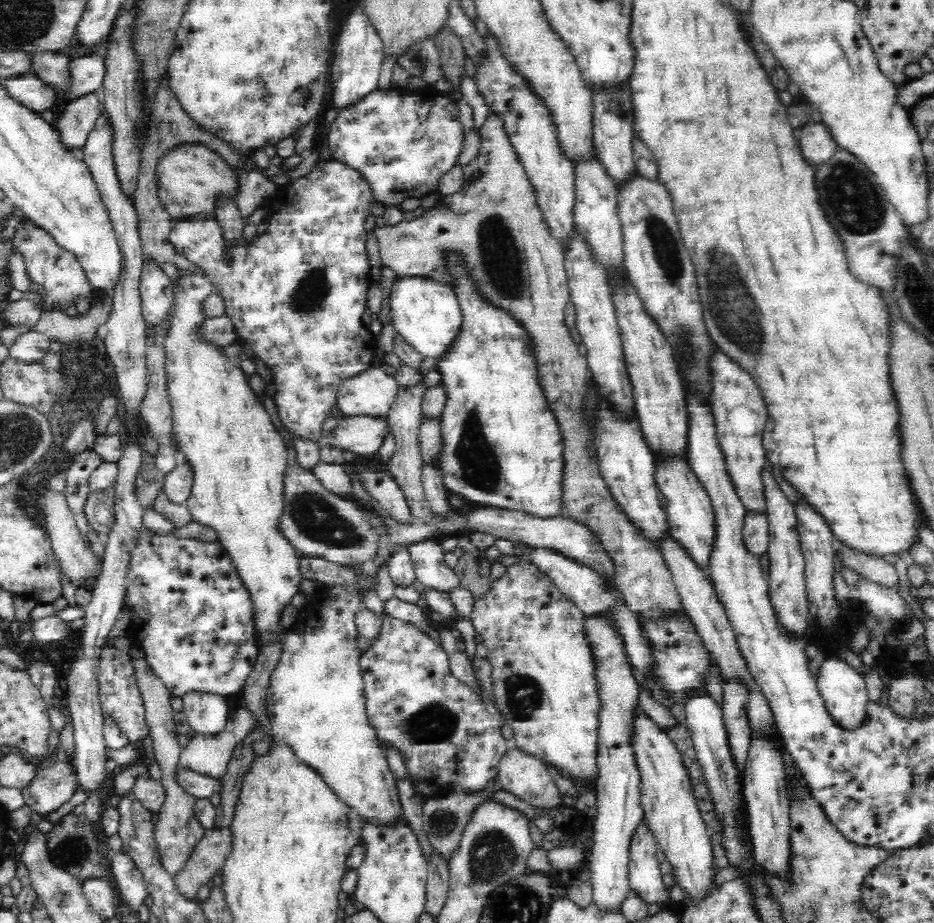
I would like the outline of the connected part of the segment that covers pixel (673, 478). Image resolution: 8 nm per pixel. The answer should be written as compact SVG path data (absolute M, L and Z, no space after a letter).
M670 456L655 460L655 483L658 492L666 498L666 518L672 539L682 546L693 562L707 569L710 551L713 550L716 530L714 530L714 509L702 484L690 469L686 457Z

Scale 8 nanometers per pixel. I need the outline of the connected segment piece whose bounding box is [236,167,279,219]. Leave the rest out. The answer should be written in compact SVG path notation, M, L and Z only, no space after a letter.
M255 167L252 171L244 171L236 168L239 182L236 203L244 219L263 206L264 198L271 198L279 189L272 182L270 183L258 169Z

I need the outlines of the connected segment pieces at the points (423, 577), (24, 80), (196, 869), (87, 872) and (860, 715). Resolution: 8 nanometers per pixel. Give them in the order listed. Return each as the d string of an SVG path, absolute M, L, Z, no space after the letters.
M432 539L408 547L414 565L415 578L428 589L450 594L460 587L458 575L446 565L441 544Z
M35 74L11 76L5 80L4 85L13 99L34 113L40 115L45 110L54 110L56 89Z
M231 828L207 831L207 836L196 843L184 868L174 876L176 889L188 900L195 900L202 884L211 882L213 875L224 866L231 853Z
M71 812L65 815L45 835L47 849L54 867L69 872L78 882L84 882L88 878L106 877L105 869L101 865L101 853L99 852L97 835L85 813L74 815Z
M838 656L826 658L816 678L817 689L824 699L826 710L838 726L849 731L858 730L863 725L863 719L867 717L869 700L864 679L853 667L848 666L845 660L838 660Z

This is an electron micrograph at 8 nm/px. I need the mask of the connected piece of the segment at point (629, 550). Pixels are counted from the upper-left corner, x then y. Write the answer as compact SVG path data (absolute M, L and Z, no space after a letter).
M489 111L483 125L476 130L481 138L481 147L478 156L468 166L463 166L465 180L458 192L443 195L439 204L413 220L400 221L392 226L375 225L372 228L370 233L373 232L377 238L381 264L391 268L397 276L433 278L452 288L452 275L448 271L448 262L445 262L446 254L459 253L463 257L463 264L468 268L471 280L475 282L475 289L491 305L509 312L526 329L537 362L539 383L549 403L549 410L553 412L561 431L562 457L565 458L561 481L564 516L588 527L600 540L615 566L613 579L616 591L631 611L642 616L684 612L685 608L675 588L670 569L666 567L658 548L631 524L599 472L592 430L588 429L588 422L584 420L584 392L591 374L587 367L587 357L580 354L578 346L572 342L569 327L565 325L564 310L570 297L563 267L563 245L551 236L550 229L543 221L534 187L510 144L502 117Z

